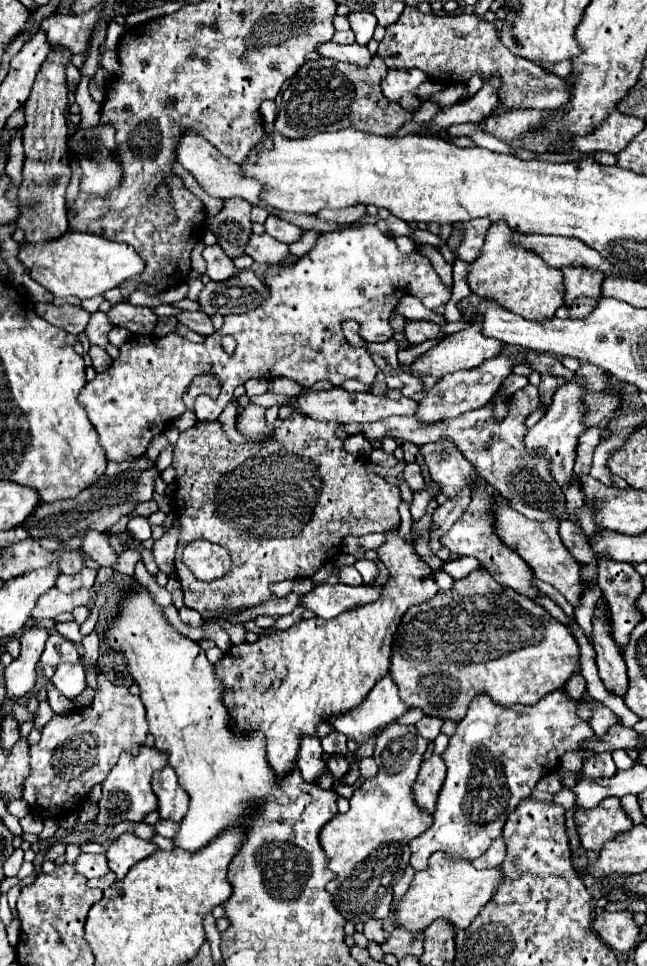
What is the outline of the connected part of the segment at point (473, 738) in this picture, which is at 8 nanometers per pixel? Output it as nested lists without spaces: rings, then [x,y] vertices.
[[[561,690],[547,694],[535,706],[513,706],[509,710],[501,710],[501,706],[489,702],[487,696],[477,696],[469,704],[469,710],[457,726],[455,736],[449,740],[447,750],[441,754],[447,766],[447,778],[439,792],[431,828],[425,834],[411,840],[411,866],[415,870],[425,870],[429,856],[437,850],[445,852],[445,856],[451,860],[479,858],[491,846],[491,842],[501,836],[505,818],[509,818],[507,814],[511,814],[521,800],[531,796],[541,776],[549,774],[543,770],[553,770],[559,764],[561,754],[569,750],[579,750],[579,744],[583,740],[593,738],[591,726],[577,716],[577,704],[579,700],[567,700],[567,696],[561,694]]]

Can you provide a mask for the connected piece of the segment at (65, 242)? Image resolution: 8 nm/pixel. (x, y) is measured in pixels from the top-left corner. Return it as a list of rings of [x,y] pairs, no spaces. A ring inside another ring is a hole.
[[[65,232],[65,236],[55,238],[53,242],[25,242],[21,244],[17,258],[35,282],[39,282],[53,296],[61,298],[93,298],[97,294],[105,294],[107,290],[119,286],[123,280],[141,274],[145,268],[143,260],[131,246],[105,240],[89,232]]]

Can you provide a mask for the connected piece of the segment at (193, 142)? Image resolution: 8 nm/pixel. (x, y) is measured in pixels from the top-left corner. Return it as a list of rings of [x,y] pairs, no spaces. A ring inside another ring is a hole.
[[[195,132],[183,134],[179,144],[177,144],[177,160],[183,164],[183,168],[187,168],[197,182],[201,184],[201,188],[213,196],[213,198],[231,198],[231,196],[241,196],[247,198],[253,206],[261,206],[261,184],[253,182],[253,178],[245,178],[245,174],[241,174],[241,166],[231,162],[229,158],[225,158],[223,154],[219,154],[219,150],[213,150],[213,146],[201,138]]]

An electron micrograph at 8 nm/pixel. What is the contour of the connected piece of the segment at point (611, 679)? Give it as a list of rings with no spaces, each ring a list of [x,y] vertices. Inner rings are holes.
[[[603,606],[595,608],[593,616],[593,648],[597,652],[597,670],[605,688],[615,696],[625,696],[627,690],[627,666],[619,648],[613,644],[607,632],[607,622],[603,622]]]

